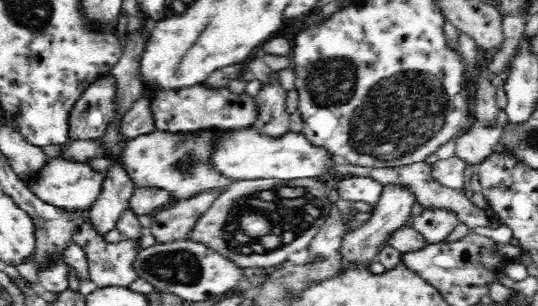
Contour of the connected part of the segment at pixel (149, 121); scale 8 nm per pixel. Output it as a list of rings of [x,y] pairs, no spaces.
[[[146,96],[132,104],[130,111],[122,117],[120,131],[134,139],[142,134],[156,130],[156,118],[152,112],[151,100]]]

